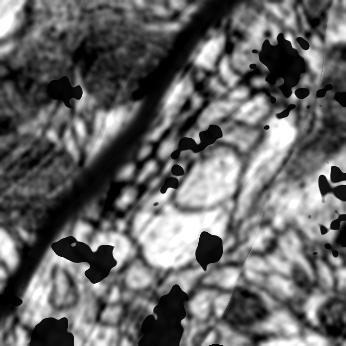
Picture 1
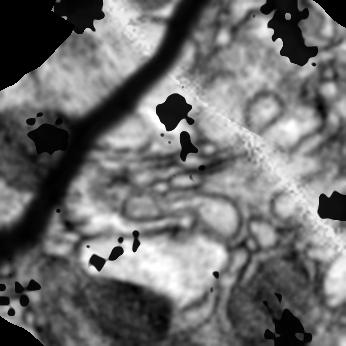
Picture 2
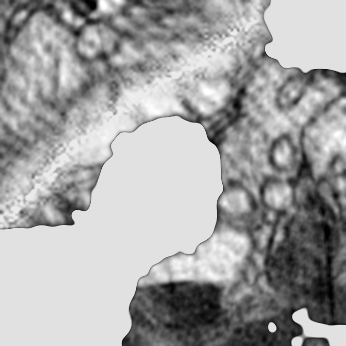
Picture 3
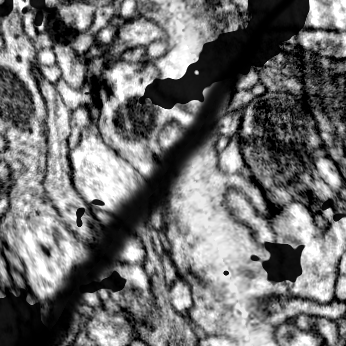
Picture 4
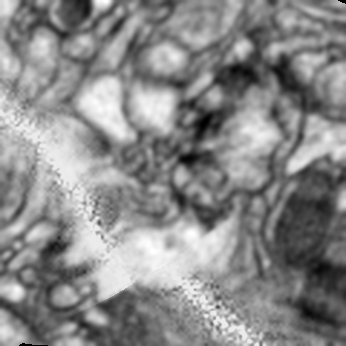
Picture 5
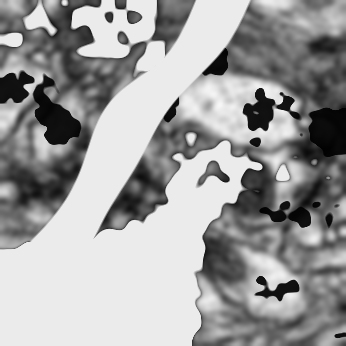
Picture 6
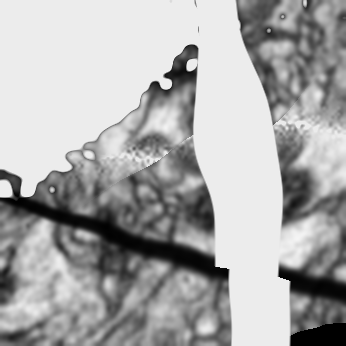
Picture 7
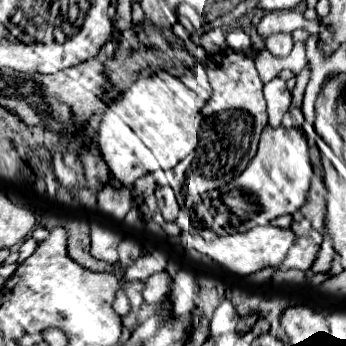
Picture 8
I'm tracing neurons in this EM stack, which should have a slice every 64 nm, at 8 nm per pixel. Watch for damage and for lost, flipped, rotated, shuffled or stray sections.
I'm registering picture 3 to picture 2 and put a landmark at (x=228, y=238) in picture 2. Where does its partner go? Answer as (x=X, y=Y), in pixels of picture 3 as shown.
(x=248, y=225)

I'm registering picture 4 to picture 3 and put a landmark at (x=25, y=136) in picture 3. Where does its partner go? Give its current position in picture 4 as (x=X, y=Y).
(x=43, y=173)

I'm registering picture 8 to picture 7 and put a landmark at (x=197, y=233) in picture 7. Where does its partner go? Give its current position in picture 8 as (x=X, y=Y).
(x=194, y=232)

